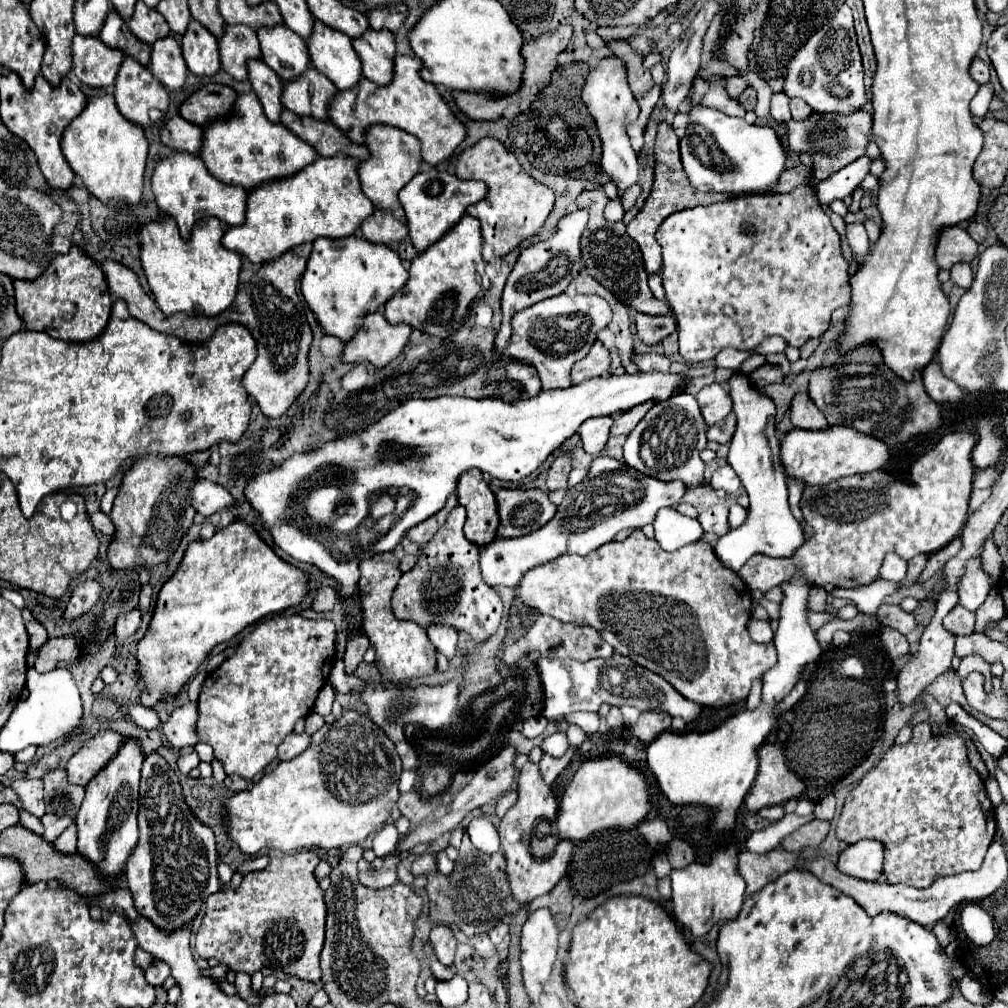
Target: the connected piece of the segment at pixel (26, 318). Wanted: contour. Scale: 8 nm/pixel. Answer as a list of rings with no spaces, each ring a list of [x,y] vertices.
[[[77,246],[67,254],[57,254],[49,268],[35,280],[15,280],[17,314],[27,330],[45,330],[53,338],[65,342],[91,342],[103,334],[113,300],[103,270]]]

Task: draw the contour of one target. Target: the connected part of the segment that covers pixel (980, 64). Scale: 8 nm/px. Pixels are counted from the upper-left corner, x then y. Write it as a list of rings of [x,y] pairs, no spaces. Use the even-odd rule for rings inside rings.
[[[973,58],[971,68],[969,68],[969,74],[971,74],[971,78],[973,78],[975,82],[979,82],[979,84],[985,84],[985,82],[989,80],[989,68],[987,68],[987,64],[985,64],[983,60],[979,60],[979,58]]]

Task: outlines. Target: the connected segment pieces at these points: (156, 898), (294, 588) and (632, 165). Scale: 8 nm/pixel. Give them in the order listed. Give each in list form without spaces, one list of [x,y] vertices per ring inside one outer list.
[[[157,752],[145,756],[139,790],[139,842],[133,848],[125,880],[141,916],[163,930],[175,930],[189,922],[209,894],[219,890],[217,850],[213,828],[203,824],[187,806],[177,774]]]
[[[235,520],[229,526],[217,530],[209,540],[191,542],[185,550],[179,570],[161,588],[151,624],[141,642],[137,644],[139,678],[147,682],[141,704],[151,708],[167,694],[175,696],[181,690],[181,686],[195,674],[195,670],[207,658],[213,646],[231,640],[245,626],[255,624],[267,614],[281,612],[285,608],[301,604],[307,592],[309,592],[307,572],[283,562],[275,554],[275,550],[263,542],[257,530],[251,524],[245,524],[243,520]]]
[[[609,56],[603,58],[595,68],[589,70],[585,78],[585,86],[581,92],[581,100],[587,106],[587,114],[595,120],[597,134],[601,138],[601,166],[603,172],[607,172],[613,178],[613,184],[617,188],[629,188],[637,182],[637,154],[631,146],[631,140],[627,135],[627,125],[637,120],[639,116],[639,106],[637,100],[631,98],[631,88],[627,82],[627,64],[619,56]]]

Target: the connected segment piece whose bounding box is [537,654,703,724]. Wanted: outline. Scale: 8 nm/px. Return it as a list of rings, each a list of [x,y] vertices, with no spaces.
[[[613,654],[611,658],[593,658],[587,662],[557,662],[541,658],[537,672],[545,696],[543,716],[547,720],[555,720],[579,710],[597,712],[601,704],[635,706],[641,712],[667,712],[673,718],[683,718],[687,724],[703,712],[703,706],[683,698],[665,678],[641,668],[631,658],[619,654]]]

